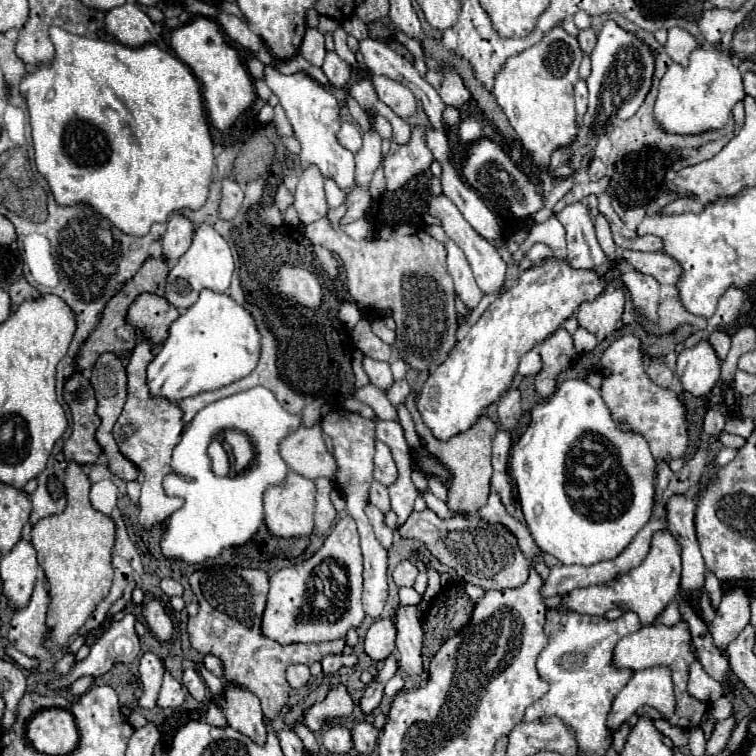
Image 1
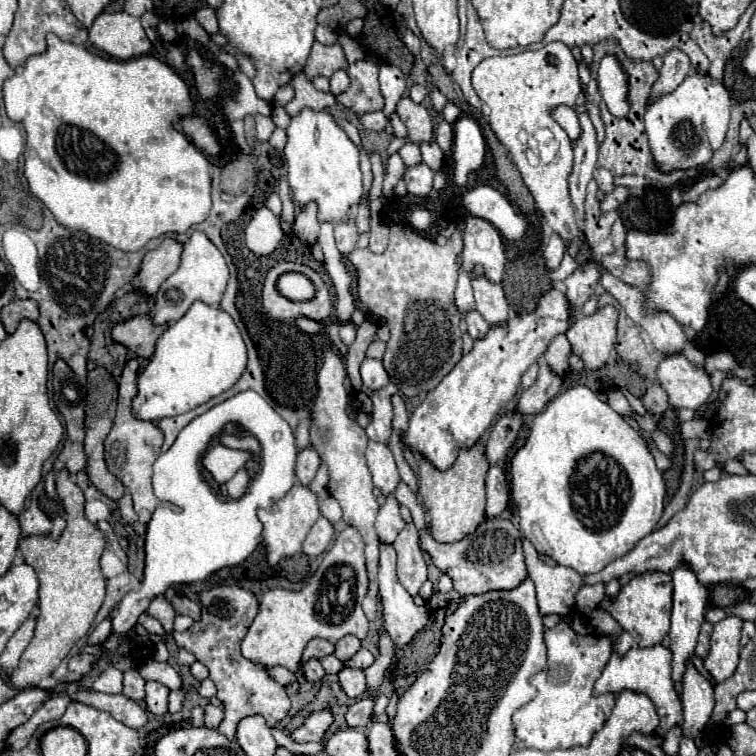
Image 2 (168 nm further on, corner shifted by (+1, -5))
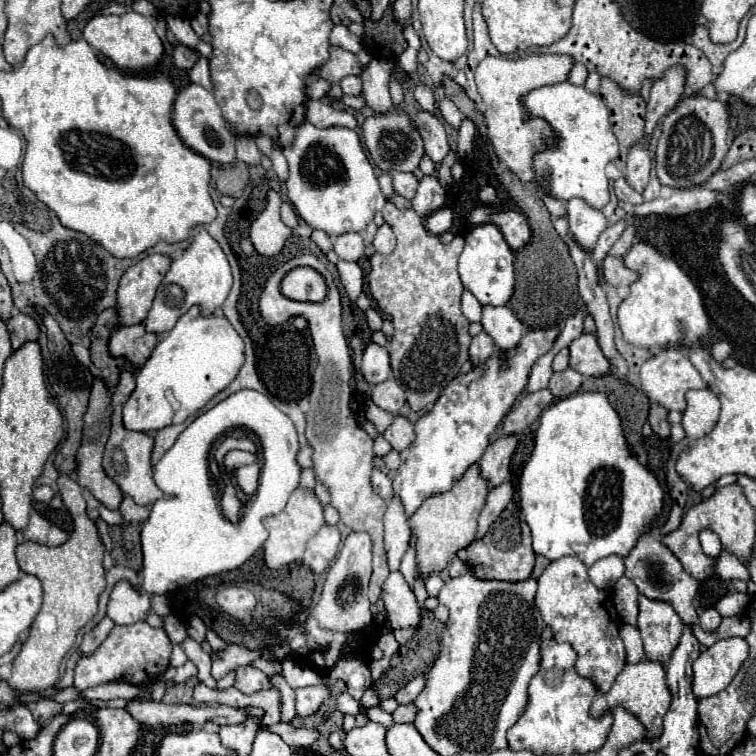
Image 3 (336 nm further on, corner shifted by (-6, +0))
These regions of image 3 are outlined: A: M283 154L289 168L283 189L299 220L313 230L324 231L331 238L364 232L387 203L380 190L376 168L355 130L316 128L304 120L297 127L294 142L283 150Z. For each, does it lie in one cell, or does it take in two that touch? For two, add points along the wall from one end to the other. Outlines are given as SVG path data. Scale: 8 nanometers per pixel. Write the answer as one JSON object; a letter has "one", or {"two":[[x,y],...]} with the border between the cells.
{"A":"one"}

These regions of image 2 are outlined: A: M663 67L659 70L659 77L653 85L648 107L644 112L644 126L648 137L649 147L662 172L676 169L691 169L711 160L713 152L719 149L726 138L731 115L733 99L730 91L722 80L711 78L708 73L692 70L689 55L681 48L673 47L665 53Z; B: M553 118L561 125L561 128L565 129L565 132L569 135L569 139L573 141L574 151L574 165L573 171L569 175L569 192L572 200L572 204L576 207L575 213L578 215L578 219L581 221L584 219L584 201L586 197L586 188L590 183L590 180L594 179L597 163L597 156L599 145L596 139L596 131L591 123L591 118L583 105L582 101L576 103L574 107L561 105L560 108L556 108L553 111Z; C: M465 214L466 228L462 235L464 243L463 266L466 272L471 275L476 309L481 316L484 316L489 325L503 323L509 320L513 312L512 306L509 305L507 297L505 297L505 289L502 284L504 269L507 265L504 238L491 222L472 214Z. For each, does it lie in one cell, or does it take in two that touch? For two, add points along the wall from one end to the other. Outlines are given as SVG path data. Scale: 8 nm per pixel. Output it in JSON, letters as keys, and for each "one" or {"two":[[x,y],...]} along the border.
{"A":{"two":[[692,70],[675,89],[661,93],[648,103]]},"B":{"two":[[574,107],[580,132],[573,142]]},"C":{"two":[[469,274],[471,269],[476,264],[479,264],[489,279],[501,282]]}}

